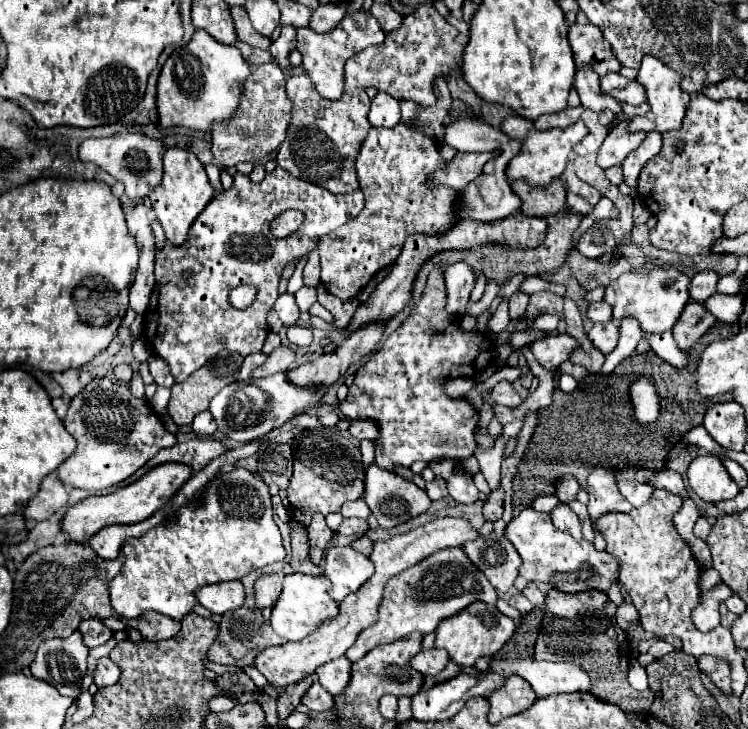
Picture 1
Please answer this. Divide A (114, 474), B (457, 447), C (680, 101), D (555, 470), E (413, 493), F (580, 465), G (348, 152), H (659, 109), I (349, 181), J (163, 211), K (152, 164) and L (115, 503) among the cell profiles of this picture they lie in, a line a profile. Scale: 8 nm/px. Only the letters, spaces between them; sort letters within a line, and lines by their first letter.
A
B
C H
D F
E
G I
J
K
L

